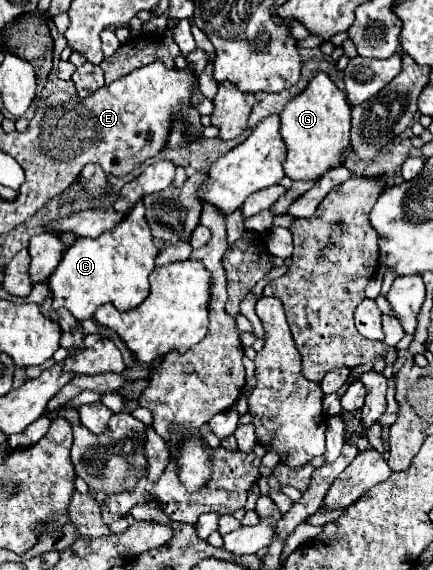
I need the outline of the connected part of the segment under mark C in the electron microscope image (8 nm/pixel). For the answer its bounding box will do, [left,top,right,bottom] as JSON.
[50,201,158,321]

